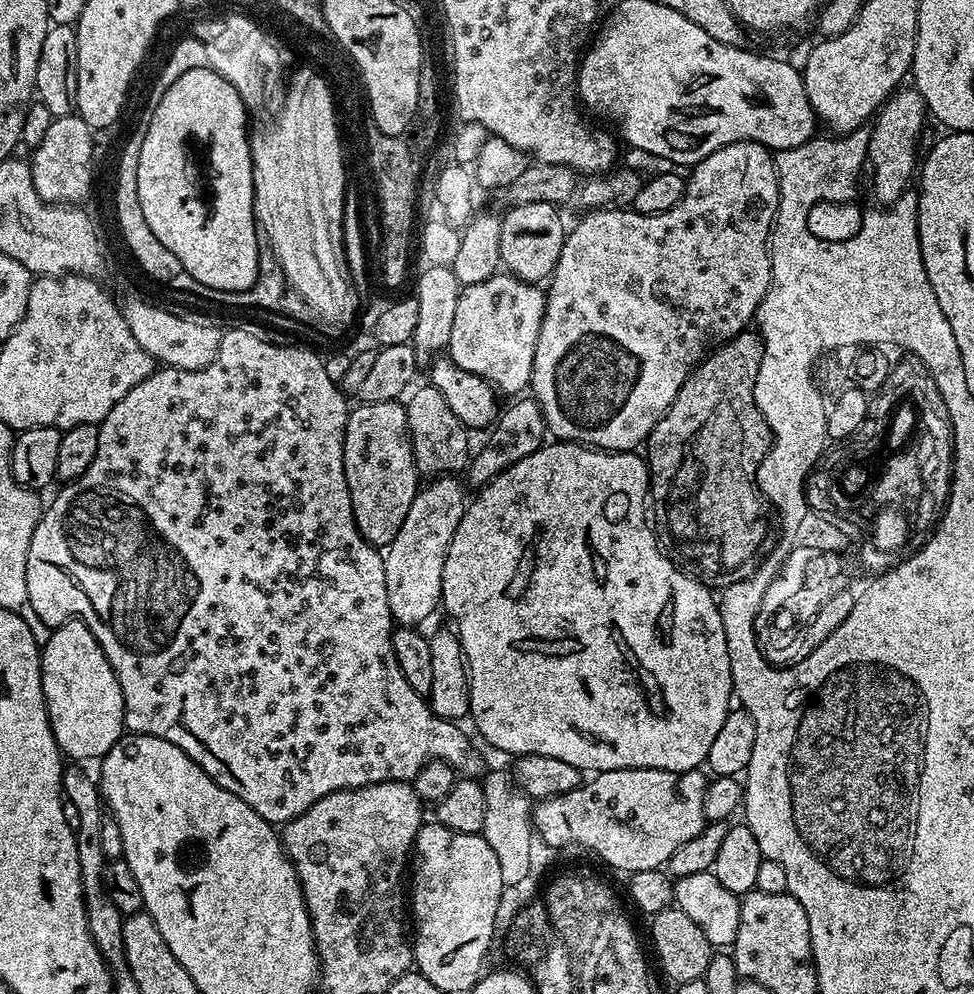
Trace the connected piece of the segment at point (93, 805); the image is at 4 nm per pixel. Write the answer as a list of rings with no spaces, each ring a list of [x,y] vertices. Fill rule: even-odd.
[[[68,766],[64,769],[64,783],[62,785],[62,796],[78,808],[79,817],[82,823],[75,830],[76,841],[78,842],[78,864],[82,870],[84,879],[84,905],[88,915],[88,929],[103,954],[113,969],[125,967],[124,947],[122,946],[122,926],[124,920],[122,913],[112,905],[104,890],[104,865],[106,857],[102,854],[102,826],[106,819],[105,809],[102,807],[102,797],[97,781],[87,772],[84,766]]]

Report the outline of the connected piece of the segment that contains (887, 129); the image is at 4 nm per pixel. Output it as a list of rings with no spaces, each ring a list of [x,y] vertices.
[[[904,86],[899,89],[880,109],[868,133],[867,163],[872,164],[872,176],[876,181],[872,188],[881,200],[881,205],[891,206],[909,191],[908,183],[913,183],[918,172],[918,156],[916,160],[916,143],[924,132],[924,119],[930,113],[922,94],[915,87]]]

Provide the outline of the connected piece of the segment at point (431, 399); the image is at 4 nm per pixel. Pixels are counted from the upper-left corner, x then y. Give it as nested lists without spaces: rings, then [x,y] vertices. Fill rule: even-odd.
[[[431,386],[419,388],[417,387],[406,400],[408,437],[412,443],[412,457],[417,473],[424,478],[463,473],[470,461],[469,429],[465,428],[458,414],[450,410],[446,398],[438,389]]]

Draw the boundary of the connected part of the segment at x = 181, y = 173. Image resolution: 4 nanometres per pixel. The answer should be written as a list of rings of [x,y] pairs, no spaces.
[[[209,67],[187,71],[155,101],[154,105],[156,109],[153,110],[152,117],[148,120],[148,128],[143,129],[142,150],[138,154],[138,206],[142,206],[142,215],[146,217],[150,230],[154,230],[154,238],[158,238],[158,242],[162,242],[166,250],[174,250],[178,262],[182,262],[184,271],[190,273],[203,286],[212,287],[214,290],[234,292],[244,292],[252,288],[259,274],[259,244],[256,237],[255,184],[252,177],[249,144],[250,116],[244,107],[242,97],[230,81]]]

